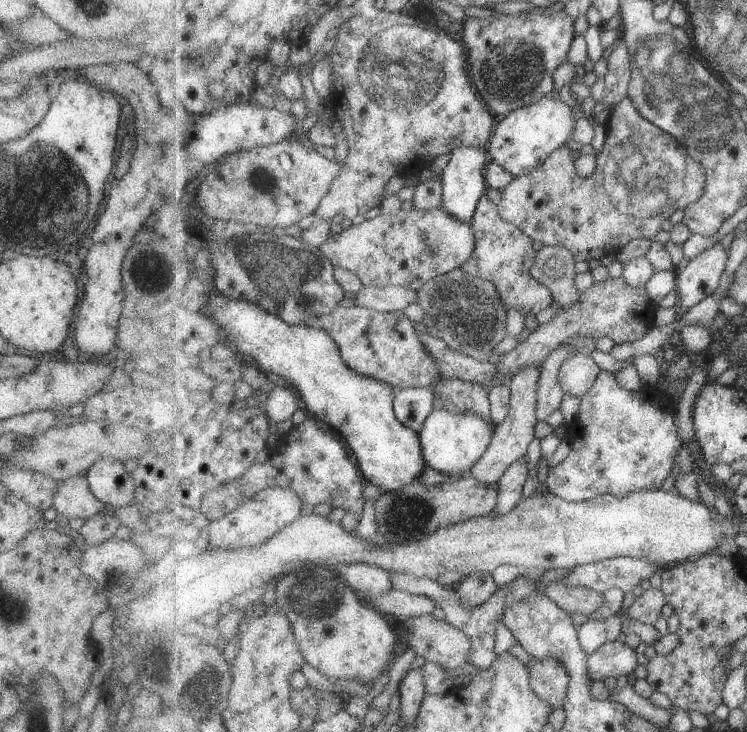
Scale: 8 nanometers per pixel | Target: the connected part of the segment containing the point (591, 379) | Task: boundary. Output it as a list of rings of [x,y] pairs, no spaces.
[[[576,354],[567,358],[559,372],[559,386],[568,396],[582,398],[597,381],[599,364],[591,356]]]

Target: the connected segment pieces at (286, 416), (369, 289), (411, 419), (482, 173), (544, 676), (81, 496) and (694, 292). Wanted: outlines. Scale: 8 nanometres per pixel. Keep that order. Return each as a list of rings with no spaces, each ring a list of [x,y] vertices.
[[[280,383],[276,387],[272,387],[264,401],[264,407],[268,414],[270,422],[274,425],[286,420],[290,420],[291,416],[301,408],[301,400],[297,396],[297,392],[284,383]]]
[[[365,285],[355,295],[354,305],[381,313],[404,311],[411,304],[419,303],[419,292],[403,286]]]
[[[407,388],[396,394],[394,412],[401,424],[420,430],[438,405],[432,388]]]
[[[455,146],[451,152],[449,165],[443,172],[442,180],[444,185],[444,205],[445,212],[451,212],[459,220],[471,223],[475,210],[479,206],[482,197],[488,190],[487,183],[487,154],[485,147],[481,146]]]
[[[532,658],[527,669],[530,670],[531,690],[545,702],[549,702],[555,708],[564,708],[569,692],[570,678],[567,668],[555,660],[537,660]]]
[[[73,476],[59,483],[53,494],[53,505],[57,514],[65,518],[91,519],[100,514],[105,506],[89,491],[85,477]]]
[[[718,240],[711,248],[689,260],[683,272],[677,273],[677,305],[681,312],[715,294],[721,287],[727,262],[729,249],[727,254]]]

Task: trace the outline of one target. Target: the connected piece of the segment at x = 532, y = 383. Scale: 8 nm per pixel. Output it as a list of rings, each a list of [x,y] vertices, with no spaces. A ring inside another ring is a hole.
[[[527,366],[523,368],[519,374],[510,380],[509,388],[511,388],[511,409],[507,419],[496,425],[494,439],[490,448],[483,454],[482,459],[472,469],[471,475],[475,480],[479,480],[481,484],[487,486],[495,486],[503,477],[503,474],[525,456],[525,452],[529,450],[531,442],[536,438],[536,425],[538,424],[537,416],[537,384],[539,383],[541,369],[539,366]]]

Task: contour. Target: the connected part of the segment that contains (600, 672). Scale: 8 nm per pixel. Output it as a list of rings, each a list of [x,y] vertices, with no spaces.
[[[619,641],[607,642],[590,655],[591,680],[607,683],[609,680],[616,680],[619,676],[626,677],[638,668],[637,657],[637,652],[631,646]]]

